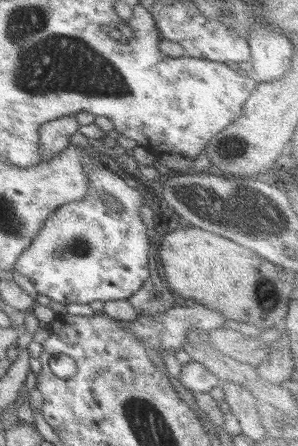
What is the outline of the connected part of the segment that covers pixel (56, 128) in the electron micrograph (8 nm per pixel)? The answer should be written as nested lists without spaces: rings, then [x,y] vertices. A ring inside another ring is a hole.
[[[74,115],[57,117],[40,125],[37,132],[41,162],[60,153],[68,145],[70,135],[76,133],[78,127]]]

